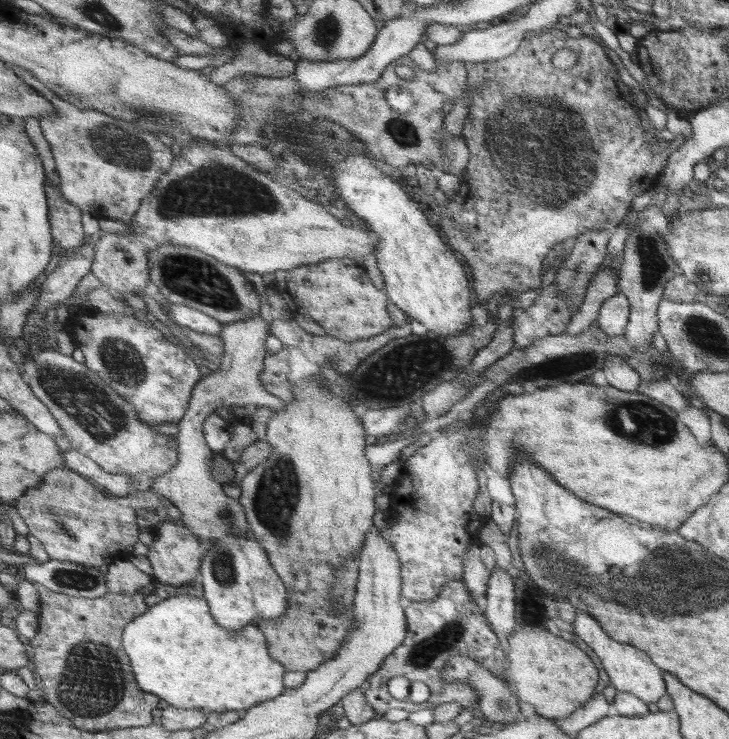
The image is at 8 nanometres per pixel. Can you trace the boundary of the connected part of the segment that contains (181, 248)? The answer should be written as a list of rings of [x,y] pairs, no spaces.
[[[168,243],[156,246],[156,249],[153,250],[152,247],[148,259],[152,282],[166,301],[184,304],[188,308],[208,314],[222,324],[248,321],[260,315],[258,294],[252,290],[240,269],[189,246]]]

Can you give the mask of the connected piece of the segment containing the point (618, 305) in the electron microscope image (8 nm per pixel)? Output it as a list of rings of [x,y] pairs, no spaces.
[[[618,290],[600,307],[597,316],[599,330],[606,336],[622,336],[629,322],[629,312],[628,299]]]

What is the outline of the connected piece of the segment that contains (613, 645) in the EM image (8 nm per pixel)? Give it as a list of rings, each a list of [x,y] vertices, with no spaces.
[[[578,608],[575,612],[573,628],[576,628],[577,635],[598,655],[609,677],[609,685],[620,692],[634,694],[646,704],[657,703],[666,694],[667,687],[664,686],[665,678],[662,678],[661,668],[653,662],[650,655],[630,643],[621,643],[610,637],[610,634],[602,629],[601,622],[596,621],[590,613]]]

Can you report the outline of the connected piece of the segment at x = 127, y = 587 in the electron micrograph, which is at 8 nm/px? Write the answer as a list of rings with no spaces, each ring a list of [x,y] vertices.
[[[124,559],[114,561],[107,575],[112,593],[132,595],[138,593],[144,586],[156,582],[154,575],[143,572],[136,564]]]

